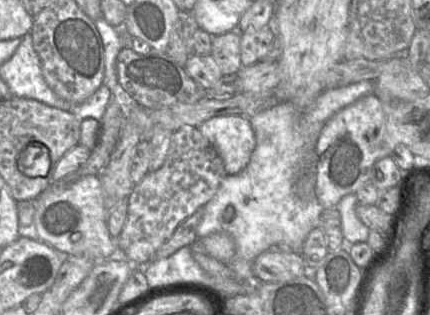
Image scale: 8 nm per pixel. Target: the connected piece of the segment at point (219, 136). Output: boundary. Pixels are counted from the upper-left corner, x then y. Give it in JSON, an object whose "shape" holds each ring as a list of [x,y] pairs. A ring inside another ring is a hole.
{"shape":[[[240,115],[215,116],[198,126],[221,156],[225,171],[234,175],[249,163],[256,147],[250,118]]]}

